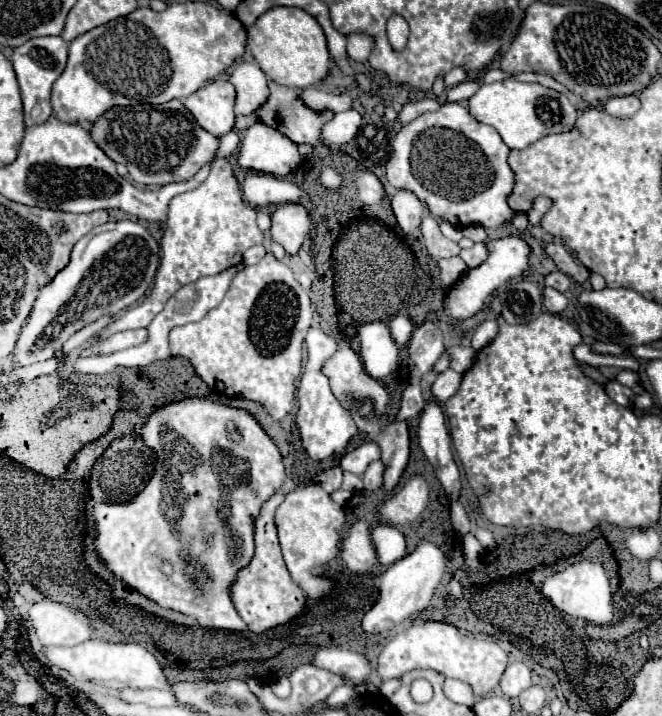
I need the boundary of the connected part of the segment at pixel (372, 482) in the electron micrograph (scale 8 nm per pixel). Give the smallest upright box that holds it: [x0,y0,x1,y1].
[363,461,383,491]

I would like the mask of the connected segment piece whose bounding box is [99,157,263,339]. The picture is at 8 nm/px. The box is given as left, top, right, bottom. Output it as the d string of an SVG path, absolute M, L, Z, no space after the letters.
M217 157L211 163L209 177L197 189L175 195L169 203L167 219L161 223L161 265L155 275L155 291L143 303L117 317L99 337L107 339L117 331L149 327L153 317L163 311L165 303L171 299L171 295L175 295L175 291L179 291L179 287L185 287L199 277L217 275L233 265L239 265L243 251L263 241L263 233L257 227L255 217L257 211L243 201L231 163L223 157Z

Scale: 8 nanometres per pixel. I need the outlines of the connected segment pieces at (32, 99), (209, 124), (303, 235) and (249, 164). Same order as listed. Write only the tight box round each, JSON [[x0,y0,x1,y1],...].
[[11,37,69,127],[183,79,235,137],[271,203,311,255],[239,123,301,177]]

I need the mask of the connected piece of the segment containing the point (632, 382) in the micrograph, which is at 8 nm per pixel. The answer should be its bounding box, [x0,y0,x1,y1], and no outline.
[615,369,643,393]

